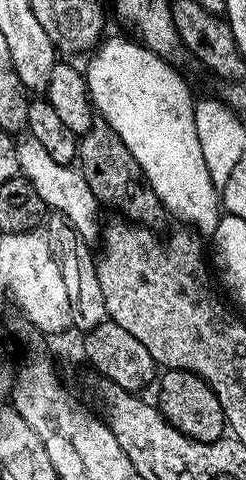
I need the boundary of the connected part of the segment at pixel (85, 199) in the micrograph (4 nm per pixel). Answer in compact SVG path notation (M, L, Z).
M30 134L25 135L24 138L24 141L21 139L16 145L20 176L32 184L34 190L37 191L38 198L49 209L55 210L59 215L68 219L70 226L74 230L78 230L78 234L83 240L99 241L102 236L102 219L100 220L102 205L97 200L94 190L90 190L90 186L86 186L84 175L75 167L54 162L54 158L50 158L50 154L46 154L46 150L42 146L42 142L38 142L38 138L34 138Z

